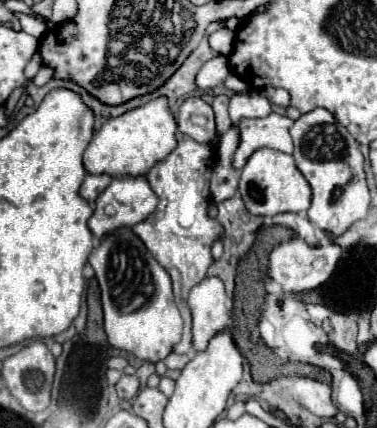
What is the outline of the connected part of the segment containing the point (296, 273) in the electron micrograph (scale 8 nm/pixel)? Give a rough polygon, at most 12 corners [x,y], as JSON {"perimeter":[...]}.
{"perimeter":[[291,239],[269,255],[283,295],[313,291],[335,271],[341,247]]}

